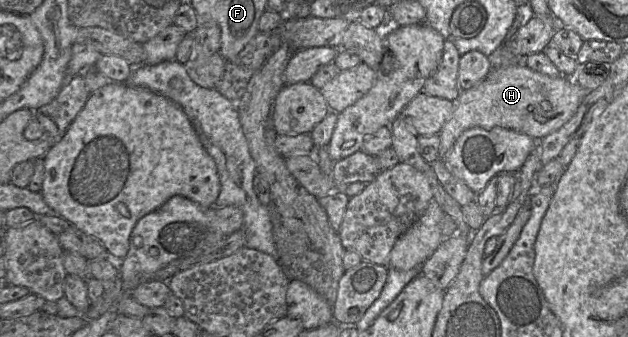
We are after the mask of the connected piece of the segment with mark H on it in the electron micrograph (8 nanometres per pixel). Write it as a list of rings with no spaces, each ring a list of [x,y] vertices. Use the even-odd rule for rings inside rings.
[[[523,63],[491,70],[478,85],[461,91],[451,118],[439,133],[438,159],[443,161],[459,136],[475,127],[502,127],[541,140],[559,129],[575,114],[587,92],[589,91],[581,88],[573,78],[562,75],[550,77],[529,69]]]

